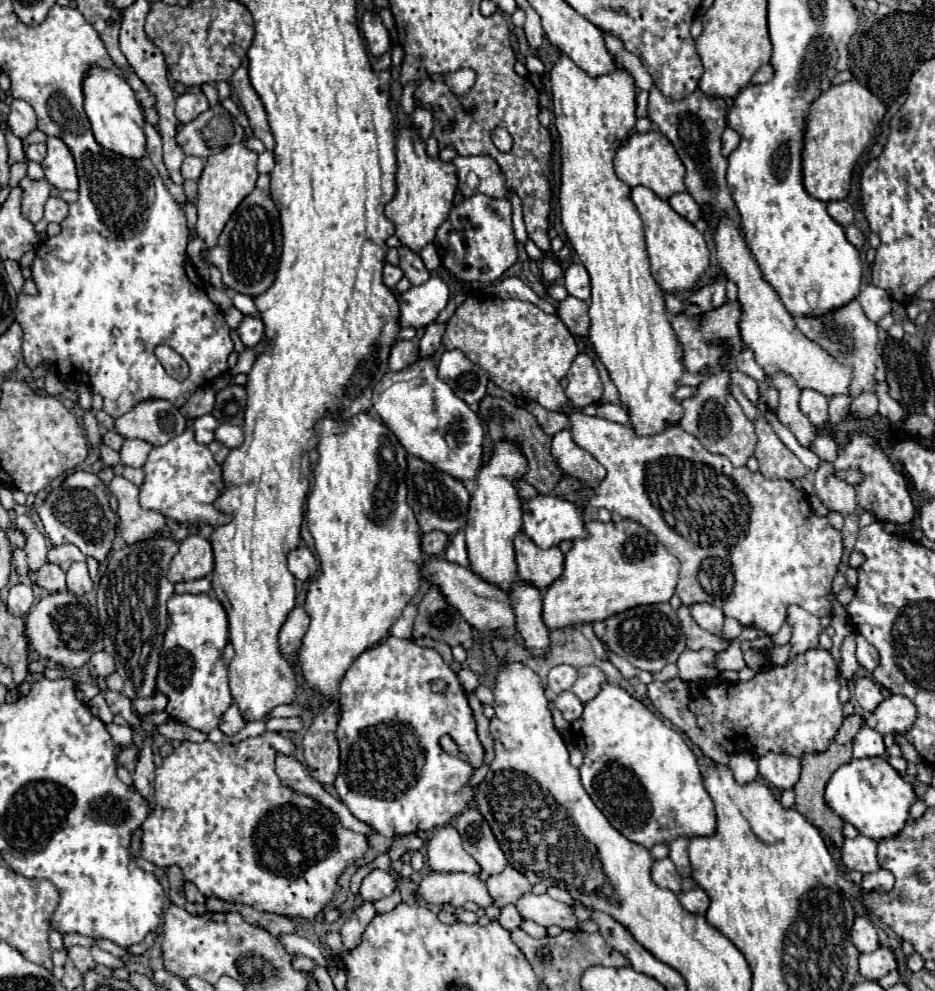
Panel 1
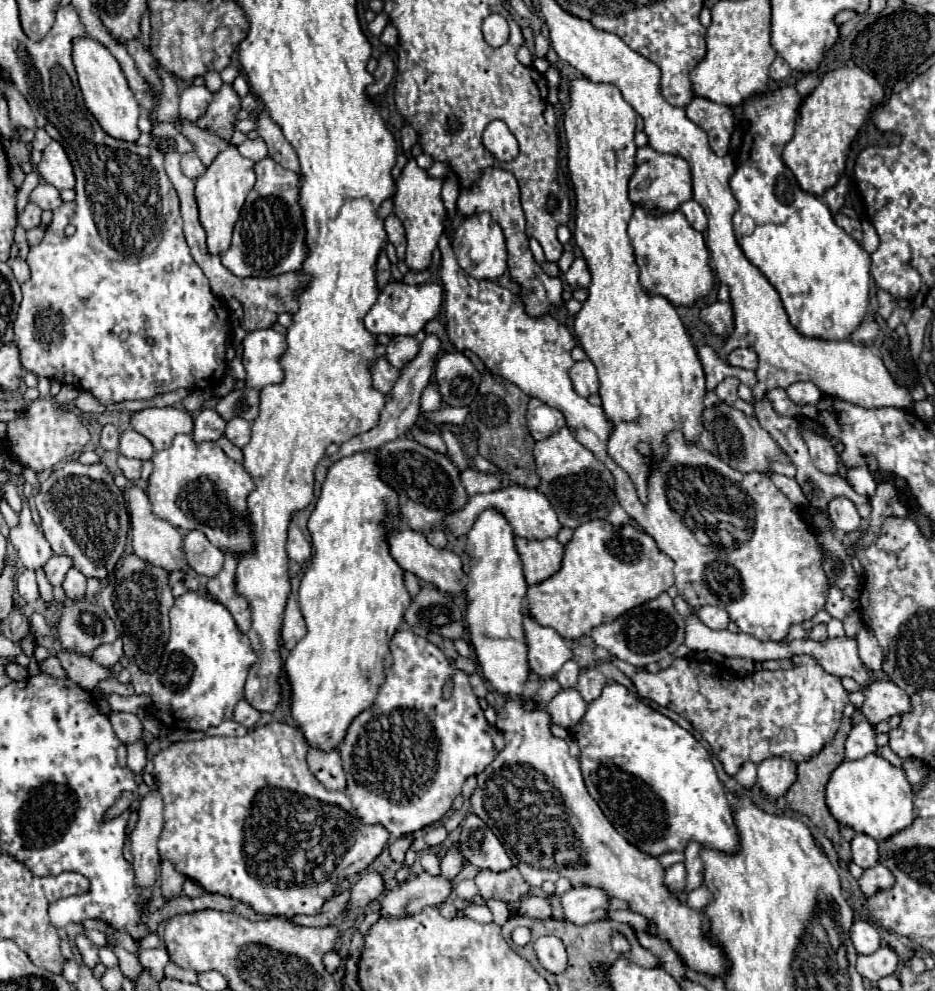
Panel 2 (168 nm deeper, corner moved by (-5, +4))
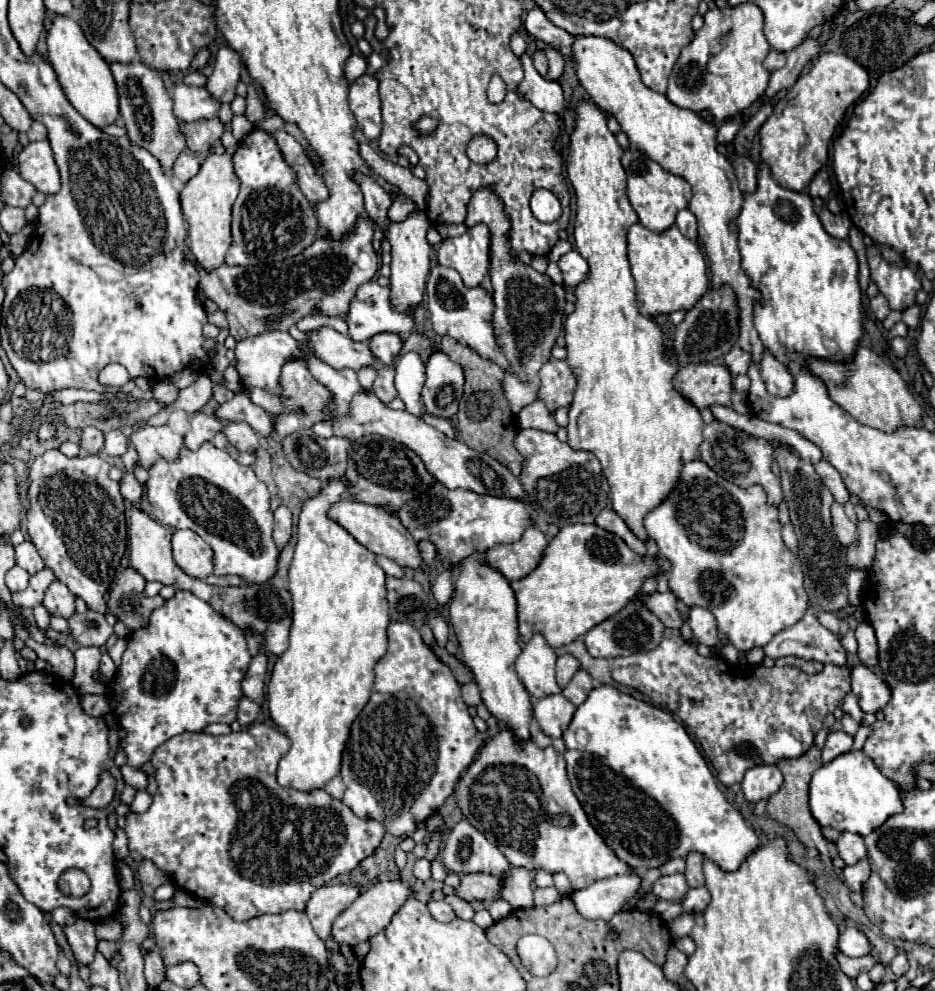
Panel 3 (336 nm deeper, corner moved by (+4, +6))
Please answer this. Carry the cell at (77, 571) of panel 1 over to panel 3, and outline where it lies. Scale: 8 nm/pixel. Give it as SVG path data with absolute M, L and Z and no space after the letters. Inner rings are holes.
M60 581L50 583L42 605L50 615L58 615L64 619L70 619L74 615L74 595Z

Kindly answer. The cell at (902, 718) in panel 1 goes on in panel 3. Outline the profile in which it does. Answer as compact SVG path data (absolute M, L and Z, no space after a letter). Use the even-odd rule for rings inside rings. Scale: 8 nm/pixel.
M862 663L852 667L852 693L858 697L860 709L864 713L880 711L890 699L888 685Z

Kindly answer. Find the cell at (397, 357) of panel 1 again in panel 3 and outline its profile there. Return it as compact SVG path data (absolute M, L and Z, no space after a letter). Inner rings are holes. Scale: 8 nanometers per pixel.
M378 333L370 339L370 351L382 365L392 365L402 349L402 341L396 333Z

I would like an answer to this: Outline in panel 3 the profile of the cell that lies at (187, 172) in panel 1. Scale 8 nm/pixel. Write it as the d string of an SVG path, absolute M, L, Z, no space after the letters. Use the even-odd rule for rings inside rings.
M180 153L180 157L174 161L174 167L172 167L172 173L174 177L178 177L182 183L188 183L196 173L200 171L200 161L194 153Z

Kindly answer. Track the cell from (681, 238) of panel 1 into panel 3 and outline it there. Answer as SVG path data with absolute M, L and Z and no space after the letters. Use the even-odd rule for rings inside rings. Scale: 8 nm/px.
M640 223L632 225L628 231L628 259L636 279L636 301L644 317L688 311L710 287L708 265L700 245L684 237L676 225L664 233L652 233Z

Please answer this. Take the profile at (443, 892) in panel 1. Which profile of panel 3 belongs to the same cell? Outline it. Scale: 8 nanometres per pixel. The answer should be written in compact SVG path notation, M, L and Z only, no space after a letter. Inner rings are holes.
M380 881L376 885L372 885L370 889L362 891L356 901L352 905L348 905L332 923L332 939L340 945L350 945L352 953L354 953L354 961L360 963L362 957L356 955L356 945L362 941L368 941L370 937L378 935L392 919L392 915L402 907L404 899L410 897L410 891L404 887L402 881Z

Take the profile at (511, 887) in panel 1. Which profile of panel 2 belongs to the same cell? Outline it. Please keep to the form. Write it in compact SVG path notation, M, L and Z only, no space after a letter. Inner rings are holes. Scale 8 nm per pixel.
M511 867L509 871L501 871L501 873L489 869L479 871L475 883L483 899L497 899L509 905L521 901L529 893L529 883L521 877L517 867Z

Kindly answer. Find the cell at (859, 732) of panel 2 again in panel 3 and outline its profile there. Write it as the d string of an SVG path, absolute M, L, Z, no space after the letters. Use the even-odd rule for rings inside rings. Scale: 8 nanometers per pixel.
M836 731L836 733L830 733L824 747L822 747L822 765L830 763L834 757L850 751L852 747L852 737L844 731Z

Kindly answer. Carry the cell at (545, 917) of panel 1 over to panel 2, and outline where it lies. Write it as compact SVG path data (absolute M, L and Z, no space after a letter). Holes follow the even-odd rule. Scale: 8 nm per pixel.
M593 887L571 889L559 899L565 919L575 925L587 925L591 921L603 919L609 903L609 895L603 889L593 889Z

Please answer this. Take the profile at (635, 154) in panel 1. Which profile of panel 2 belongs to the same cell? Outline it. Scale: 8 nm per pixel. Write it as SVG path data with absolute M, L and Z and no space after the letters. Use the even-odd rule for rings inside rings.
M645 145L637 149L635 173L629 181L629 199L633 203L649 203L647 207L659 211L675 211L681 201L691 199L691 171L683 157L673 157L657 153L653 147Z

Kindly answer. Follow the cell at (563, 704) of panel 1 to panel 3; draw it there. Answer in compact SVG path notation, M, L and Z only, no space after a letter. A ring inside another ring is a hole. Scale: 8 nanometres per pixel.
M548 695L534 705L534 717L540 725L540 729L552 737L558 739L568 729L572 715L576 707L564 699L564 695Z

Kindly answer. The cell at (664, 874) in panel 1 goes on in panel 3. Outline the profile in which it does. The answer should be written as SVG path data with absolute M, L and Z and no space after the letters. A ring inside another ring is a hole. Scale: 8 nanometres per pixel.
M664 875L652 885L654 895L672 903L682 903L686 891L688 891L688 885L684 875Z

